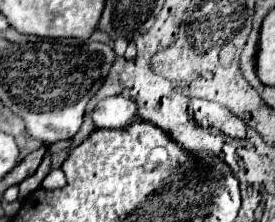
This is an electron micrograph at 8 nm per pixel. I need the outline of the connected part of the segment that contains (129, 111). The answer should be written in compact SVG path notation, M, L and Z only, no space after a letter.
M110 96L96 104L92 110L92 122L96 128L122 130L136 118L136 104L126 96Z

